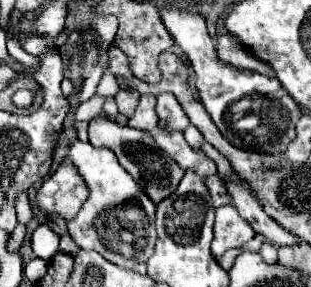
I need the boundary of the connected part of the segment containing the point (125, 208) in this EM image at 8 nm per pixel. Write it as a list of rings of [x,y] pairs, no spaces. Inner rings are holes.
[[[74,141],[68,149],[66,159],[76,167],[80,177],[90,189],[88,201],[82,205],[78,215],[68,221],[68,233],[76,239],[80,249],[94,249],[104,259],[116,263],[124,269],[136,269],[138,263],[146,263],[154,251],[156,229],[154,229],[154,211],[156,205],[144,189],[120,167],[116,155],[108,147],[92,147],[90,143]],[[134,205],[140,205],[142,213]]]

